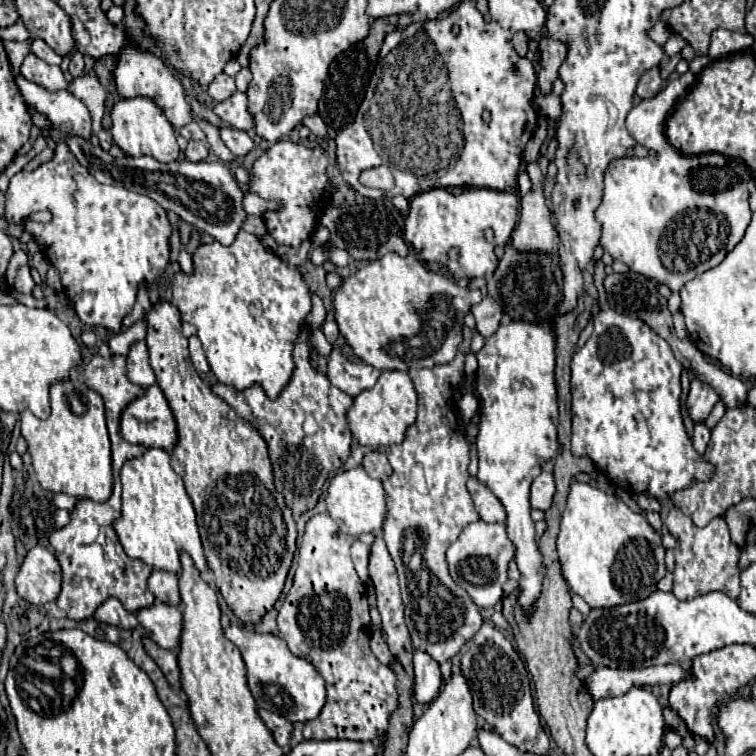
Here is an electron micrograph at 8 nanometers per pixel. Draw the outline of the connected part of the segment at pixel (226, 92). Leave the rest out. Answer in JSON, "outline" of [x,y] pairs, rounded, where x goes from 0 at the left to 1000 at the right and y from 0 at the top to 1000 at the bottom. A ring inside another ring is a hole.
{"outline":[[[292,95],[292,98],[284,101],[284,106],[276,111],[274,124],[276,124],[282,132],[292,135],[292,132],[300,132],[311,119],[313,119],[313,116],[311,116],[311,106],[308,106],[306,101],[300,101],[298,95]]]}

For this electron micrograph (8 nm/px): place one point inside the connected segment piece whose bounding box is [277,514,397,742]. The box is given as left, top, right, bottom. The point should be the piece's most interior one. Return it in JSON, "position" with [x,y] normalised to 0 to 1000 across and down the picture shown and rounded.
{"position":[430,816]}

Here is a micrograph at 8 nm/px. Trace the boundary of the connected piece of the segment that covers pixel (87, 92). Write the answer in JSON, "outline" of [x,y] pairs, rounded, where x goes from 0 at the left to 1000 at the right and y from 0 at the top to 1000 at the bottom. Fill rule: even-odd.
{"outline":[[[118,98],[104,101],[97,108],[91,108],[89,119],[115,140],[115,146],[123,156],[123,177],[131,183],[134,196],[144,198],[149,190],[147,175],[134,169],[134,153],[139,148],[139,127],[142,124],[139,124],[139,116],[134,114],[134,108],[128,106],[128,101],[118,101]]]}

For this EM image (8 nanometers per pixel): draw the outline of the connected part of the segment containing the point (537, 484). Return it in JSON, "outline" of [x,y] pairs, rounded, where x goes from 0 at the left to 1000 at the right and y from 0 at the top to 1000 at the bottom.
{"outline":[[[716,624],[705,640],[702,640],[702,669],[713,672],[713,675],[724,675],[729,669],[734,653],[734,635],[731,627],[726,624]]]}

